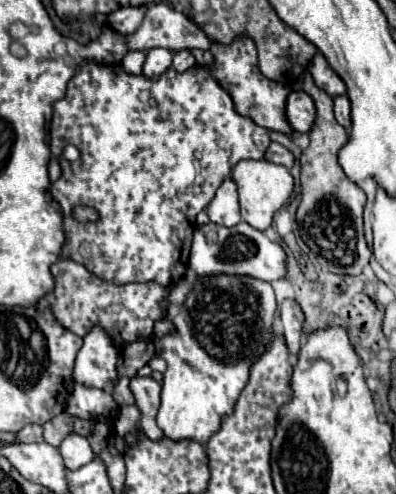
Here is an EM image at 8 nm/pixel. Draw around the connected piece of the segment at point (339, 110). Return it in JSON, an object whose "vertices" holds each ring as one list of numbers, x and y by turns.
{"vertices":[[346,94,334,98,334,114,336,114,338,124,344,126,350,132,350,126,352,126,352,118,350,118,350,98]]}

